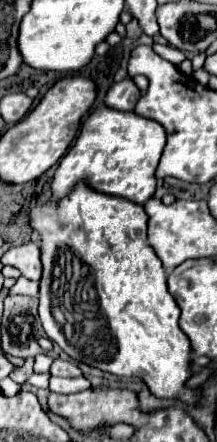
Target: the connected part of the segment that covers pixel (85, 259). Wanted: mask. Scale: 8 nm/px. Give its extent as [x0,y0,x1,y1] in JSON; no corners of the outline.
[29,180,199,404]

